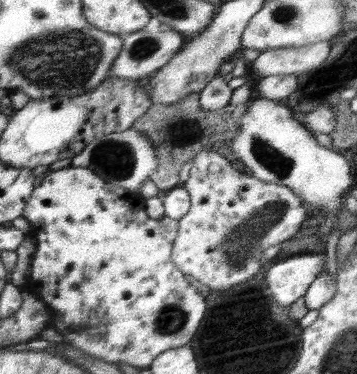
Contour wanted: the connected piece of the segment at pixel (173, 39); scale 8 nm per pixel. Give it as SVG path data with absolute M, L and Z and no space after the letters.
M154 18L147 26L142 28L143 32L125 34L122 52L110 70L110 77L144 80L147 79L147 74L151 74L151 72L161 69L161 66L165 67L170 63L173 54L177 54L185 46L185 42L183 42L183 36L179 32L161 32L159 25L159 20Z

